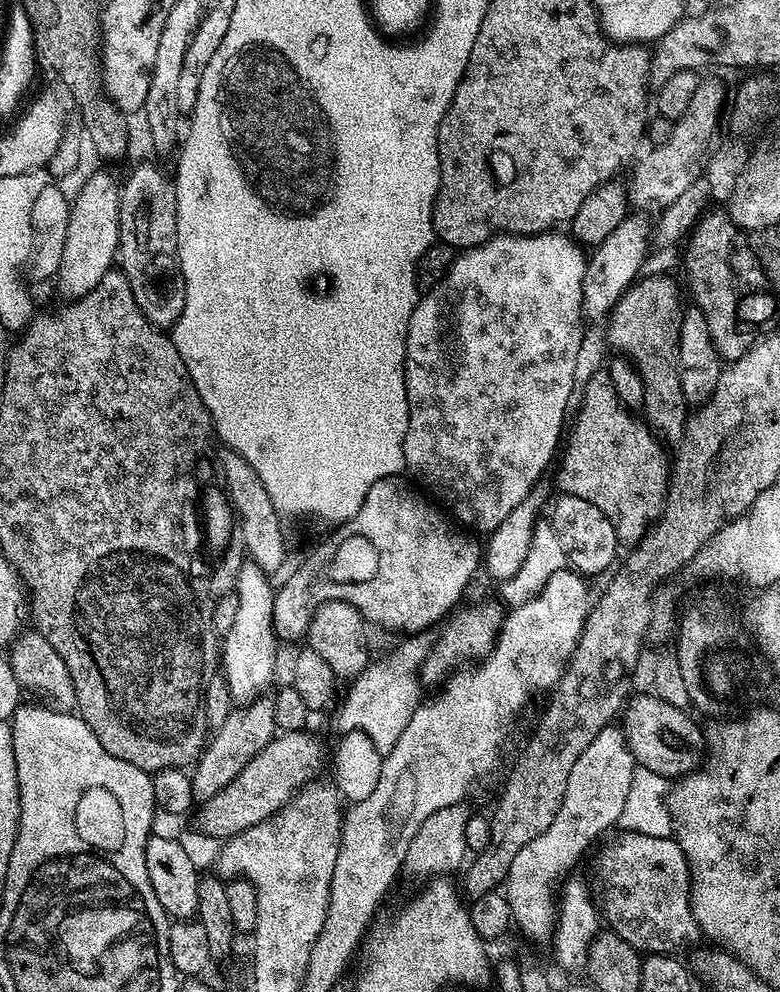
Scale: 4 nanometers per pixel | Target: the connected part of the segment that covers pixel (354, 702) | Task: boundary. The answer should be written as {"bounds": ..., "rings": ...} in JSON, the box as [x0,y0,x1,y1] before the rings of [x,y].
{"bounds":[336,638,429,754],"rings":[[[404,638],[389,656],[381,660],[373,659],[360,674],[347,685],[348,693],[336,712],[337,733],[361,731],[370,738],[374,746],[383,754],[394,750],[394,742],[398,742],[402,730],[406,730],[406,722],[414,714],[416,705],[421,703],[422,685],[418,673],[420,664],[428,656],[429,641],[424,638]]]}

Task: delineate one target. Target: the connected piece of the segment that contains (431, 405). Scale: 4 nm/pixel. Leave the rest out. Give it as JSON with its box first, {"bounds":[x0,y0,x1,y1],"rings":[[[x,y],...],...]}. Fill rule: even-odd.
{"bounds":[404,230,585,534],"rings":[[[560,230],[535,232],[532,236],[521,236],[519,234],[497,234],[491,236],[491,238],[489,238],[486,242],[482,242],[478,246],[463,249],[463,251],[461,251],[459,255],[453,259],[453,262],[451,266],[448,267],[444,277],[442,277],[436,284],[431,285],[431,287],[425,291],[428,292],[425,296],[423,293],[423,295],[417,299],[414,310],[410,314],[410,322],[408,323],[406,338],[404,339],[404,381],[406,382],[406,398],[408,399],[408,429],[406,430],[406,438],[404,439],[404,466],[407,475],[411,477],[411,479],[415,481],[415,483],[419,485],[419,487],[423,489],[423,491],[427,493],[427,495],[431,497],[431,499],[435,501],[435,503],[439,505],[445,513],[451,514],[453,517],[456,515],[457,518],[465,524],[460,523],[465,529],[473,528],[474,531],[482,532],[482,534],[492,533],[492,531],[499,526],[499,523],[502,522],[502,520],[506,518],[506,516],[510,514],[516,506],[518,506],[522,499],[527,497],[530,490],[532,490],[537,483],[535,480],[539,478],[540,474],[544,470],[544,467],[546,467],[548,462],[551,460],[552,454],[555,450],[557,453],[558,444],[556,448],[556,442],[559,438],[561,441],[562,438],[562,432],[560,436],[560,427],[564,424],[564,411],[568,408],[568,399],[570,399],[571,396],[574,396],[574,358],[575,355],[578,354],[582,333],[582,323],[580,324],[580,320],[582,321],[581,298],[583,292],[583,272],[585,261],[585,249],[581,247],[581,245],[577,244],[576,241],[572,239],[571,235],[564,233],[563,236],[563,234],[560,233]]]}

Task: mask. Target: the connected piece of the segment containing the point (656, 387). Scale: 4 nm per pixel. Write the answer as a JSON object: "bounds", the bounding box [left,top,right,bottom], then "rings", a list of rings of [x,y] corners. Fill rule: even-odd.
{"bounds":[606,274,686,441],"rings":[[[668,274],[637,279],[606,316],[607,343],[617,348],[640,375],[647,427],[665,441],[679,441],[686,423],[686,401],[676,366],[676,347],[680,341],[680,288]]]}

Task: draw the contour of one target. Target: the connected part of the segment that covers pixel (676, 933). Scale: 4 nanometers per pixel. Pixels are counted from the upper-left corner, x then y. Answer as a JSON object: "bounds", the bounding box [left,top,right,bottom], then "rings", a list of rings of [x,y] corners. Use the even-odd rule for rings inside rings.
{"bounds":[596,831,701,954],"rings":[[[621,831],[596,856],[596,872],[600,875],[601,890],[598,907],[607,927],[618,934],[630,947],[641,954],[676,954],[687,944],[701,939],[700,927],[692,913],[690,873],[684,852],[672,836],[650,838],[637,832]]]}

